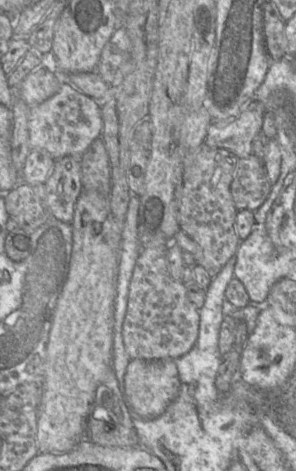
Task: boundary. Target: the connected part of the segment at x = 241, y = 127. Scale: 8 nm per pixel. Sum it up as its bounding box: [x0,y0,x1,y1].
[204,100,265,159]

